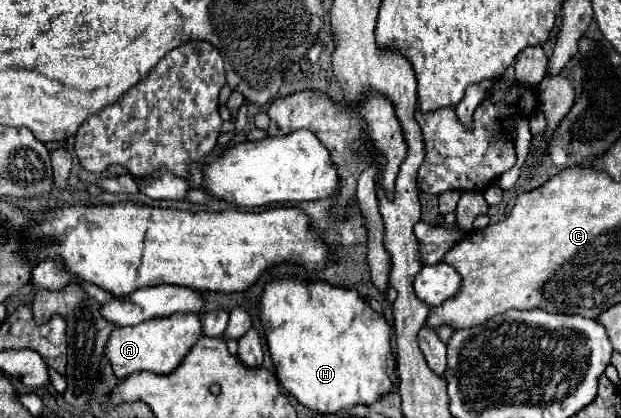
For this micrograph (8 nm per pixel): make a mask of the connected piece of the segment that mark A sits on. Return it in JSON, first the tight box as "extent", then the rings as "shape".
{"extent":[106,313,202,379],"shape":[[[174,313],[170,317],[156,317],[152,321],[142,321],[132,327],[118,327],[110,333],[106,341],[106,357],[118,379],[124,379],[136,371],[152,373],[172,373],[176,365],[186,357],[188,349],[200,339],[202,323],[196,313]]]}

